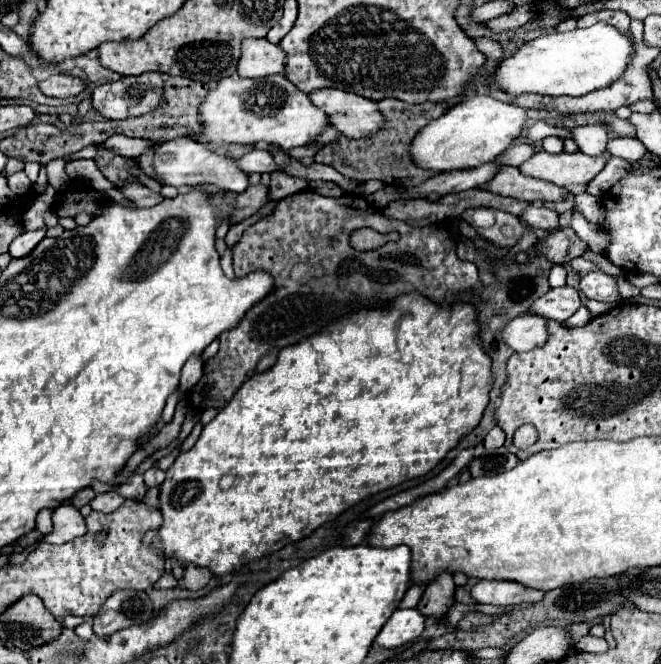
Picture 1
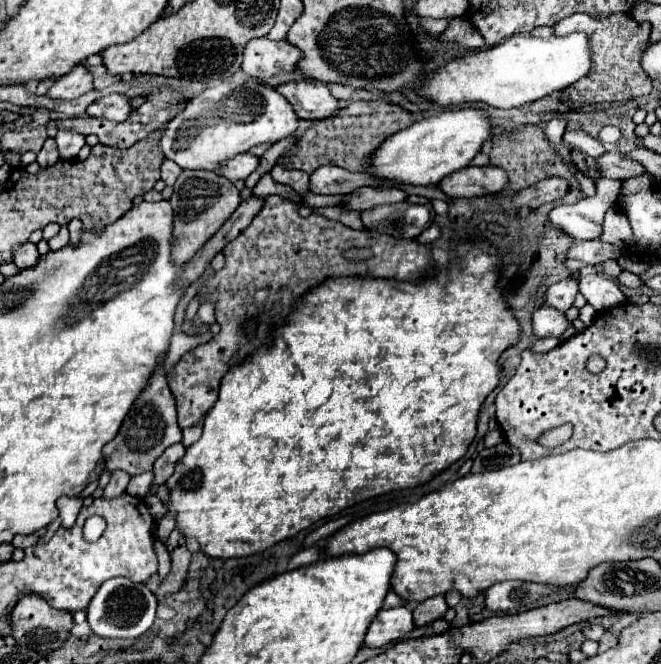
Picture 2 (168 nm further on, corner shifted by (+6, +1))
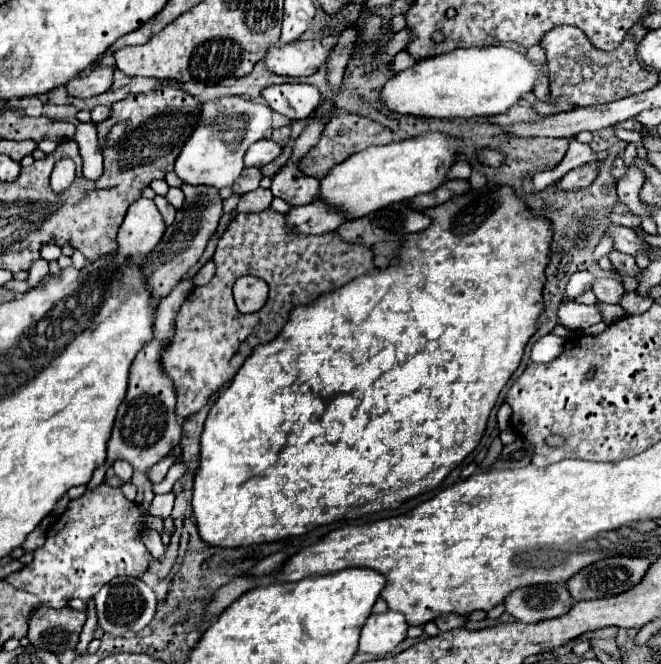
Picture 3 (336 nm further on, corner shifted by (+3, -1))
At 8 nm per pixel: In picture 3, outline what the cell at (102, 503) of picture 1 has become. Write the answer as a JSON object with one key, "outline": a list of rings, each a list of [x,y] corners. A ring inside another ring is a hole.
{"outline":[[[115,461],[113,463],[113,469],[115,469],[115,475],[123,481],[129,481],[131,475],[133,475],[133,467],[127,463],[127,461]]]}

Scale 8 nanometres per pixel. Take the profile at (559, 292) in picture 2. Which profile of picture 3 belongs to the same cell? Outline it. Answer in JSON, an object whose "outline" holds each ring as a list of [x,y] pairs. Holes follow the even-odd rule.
{"outline":[[[577,271],[577,273],[571,275],[571,279],[569,279],[565,295],[567,295],[569,299],[581,295],[581,293],[585,293],[585,291],[591,289],[593,281],[595,281],[595,275],[593,275],[593,273],[589,273],[589,271]]]}

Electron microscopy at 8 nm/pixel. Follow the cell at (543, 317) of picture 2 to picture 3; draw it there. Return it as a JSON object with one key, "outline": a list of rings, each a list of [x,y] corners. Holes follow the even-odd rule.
{"outline":[[[567,301],[559,307],[559,321],[567,329],[587,329],[599,321],[603,321],[601,309],[597,303],[579,305],[575,301]]]}

